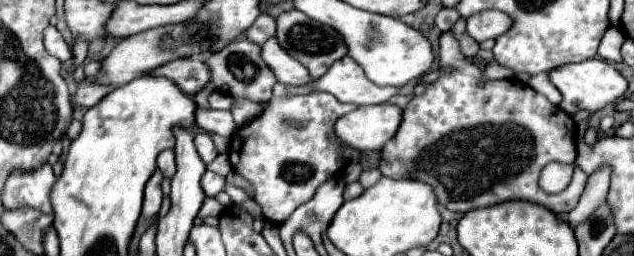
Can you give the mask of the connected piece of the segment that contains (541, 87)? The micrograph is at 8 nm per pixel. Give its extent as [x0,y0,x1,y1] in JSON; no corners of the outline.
[529,73,561,105]

